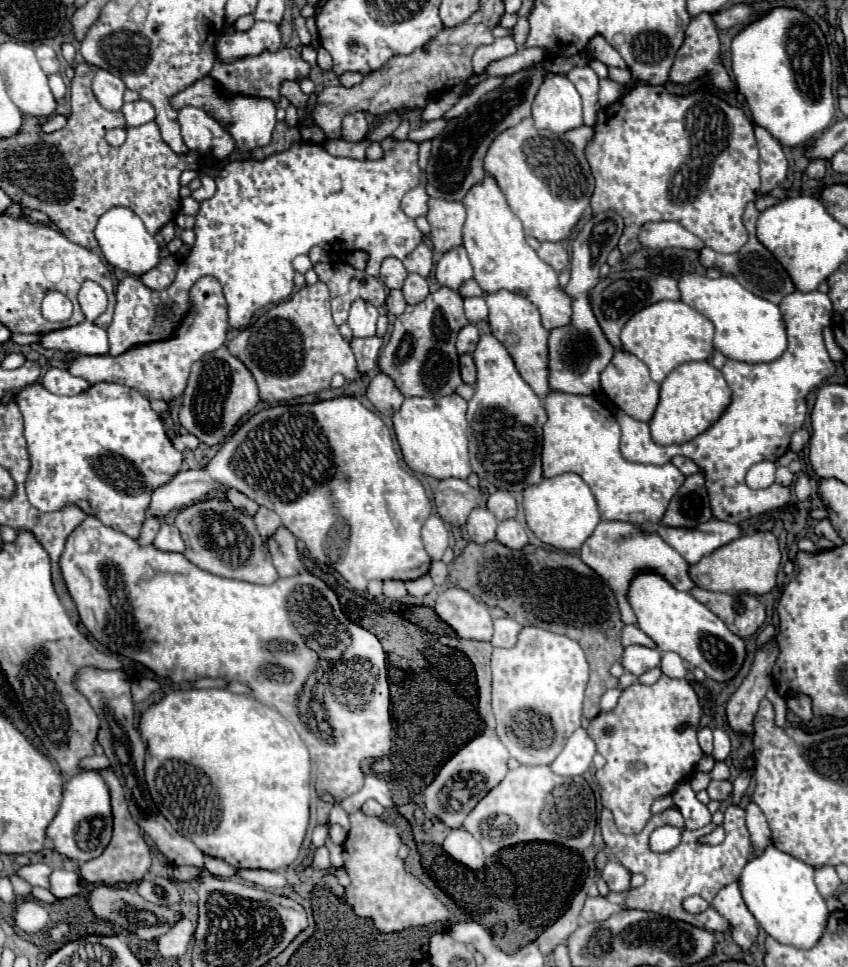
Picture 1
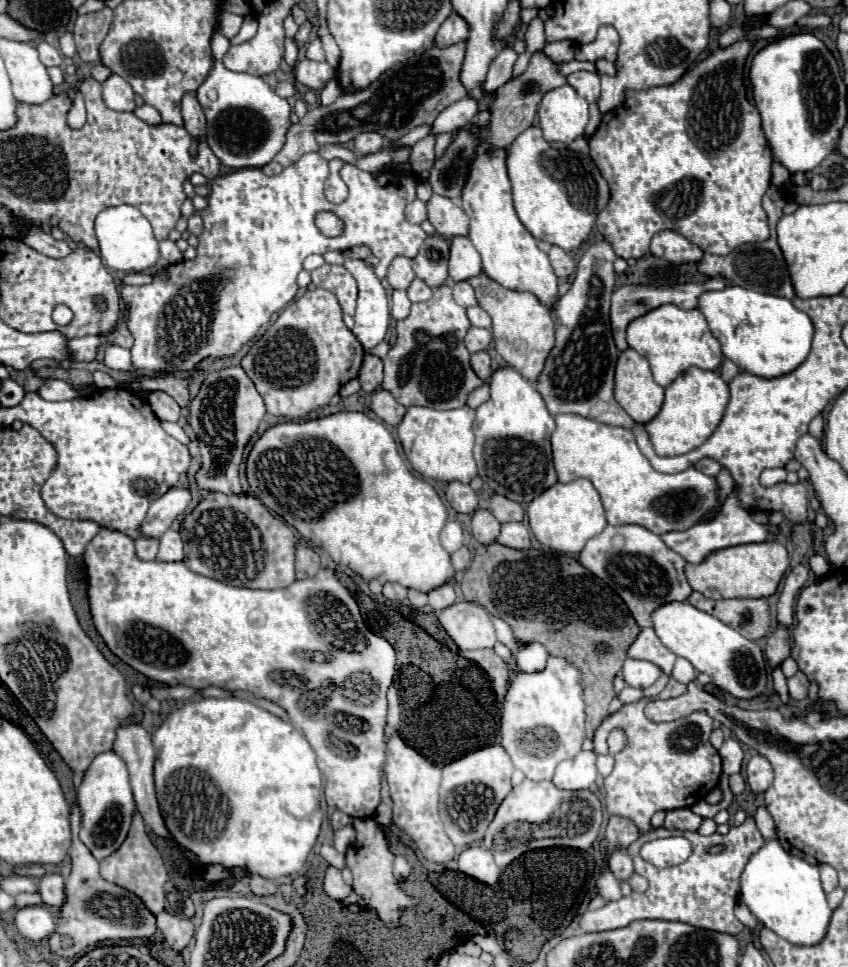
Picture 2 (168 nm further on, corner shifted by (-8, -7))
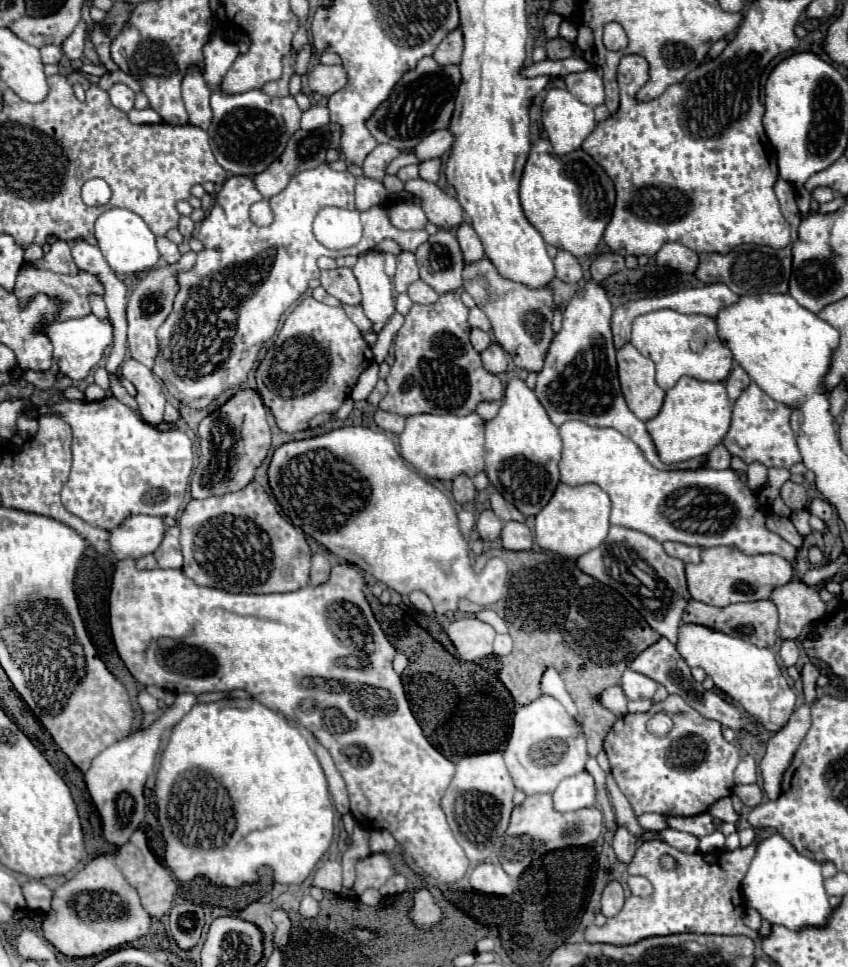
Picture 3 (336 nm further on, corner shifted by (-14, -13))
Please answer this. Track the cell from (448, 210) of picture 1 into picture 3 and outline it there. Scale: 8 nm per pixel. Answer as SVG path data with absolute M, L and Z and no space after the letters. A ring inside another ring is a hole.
M412 179L406 183L406 191L414 193L420 199L420 207L426 213L428 221L440 229L454 229L464 221L464 211L458 205L456 197L442 191L436 183L424 179Z

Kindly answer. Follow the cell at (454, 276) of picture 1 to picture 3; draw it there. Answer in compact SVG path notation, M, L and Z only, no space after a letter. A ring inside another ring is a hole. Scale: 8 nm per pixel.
M462 223L458 229L456 229L456 237L460 241L460 249L464 253L464 261L470 263L470 261L480 261L484 257L484 249L482 249L482 243L476 235L476 231L472 229L470 223Z

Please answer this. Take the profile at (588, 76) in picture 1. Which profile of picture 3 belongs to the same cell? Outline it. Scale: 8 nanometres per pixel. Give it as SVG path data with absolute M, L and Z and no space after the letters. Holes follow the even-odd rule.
M582 71L582 73L570 73L564 77L566 89L574 93L582 103L596 107L604 103L604 85L598 71Z

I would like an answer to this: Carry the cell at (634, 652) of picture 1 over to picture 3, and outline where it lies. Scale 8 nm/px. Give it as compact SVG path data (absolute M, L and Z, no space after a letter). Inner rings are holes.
M626 669L620 681L622 691L628 699L652 699L652 695L658 689L656 681L650 681L650 677L642 677L642 673L634 673L632 669Z

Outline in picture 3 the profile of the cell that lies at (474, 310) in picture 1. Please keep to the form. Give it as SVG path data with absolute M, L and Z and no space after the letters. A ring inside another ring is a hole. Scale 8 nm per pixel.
M472 307L472 309L470 309L468 323L470 323L472 327L482 329L482 331L490 331L490 321L488 321L488 317L484 315L484 311L480 311L478 307Z

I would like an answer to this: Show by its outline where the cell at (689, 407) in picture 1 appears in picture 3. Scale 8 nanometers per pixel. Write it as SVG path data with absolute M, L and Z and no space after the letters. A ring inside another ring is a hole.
M682 377L666 391L660 413L646 421L646 429L656 445L660 461L670 465L674 461L688 461L710 453L710 449L724 439L730 427L730 415L732 403L722 383L704 383L694 377Z

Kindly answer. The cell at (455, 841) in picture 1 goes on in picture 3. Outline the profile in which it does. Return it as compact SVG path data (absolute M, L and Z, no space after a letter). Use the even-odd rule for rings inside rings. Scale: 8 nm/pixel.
M480 863L470 871L470 885L474 891L486 895L512 895L514 883L498 863Z

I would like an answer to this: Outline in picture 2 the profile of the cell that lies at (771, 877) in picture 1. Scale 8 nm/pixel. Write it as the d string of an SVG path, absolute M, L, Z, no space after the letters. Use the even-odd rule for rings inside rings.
M774 839L766 841L764 847L752 855L740 879L740 901L748 905L764 927L796 947L812 947L824 939L832 909L826 903L826 893L822 891L816 865L786 853Z

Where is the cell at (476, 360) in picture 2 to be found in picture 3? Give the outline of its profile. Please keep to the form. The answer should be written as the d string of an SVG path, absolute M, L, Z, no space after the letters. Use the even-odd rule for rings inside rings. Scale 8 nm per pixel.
M492 343L480 355L482 355L482 363L484 363L486 371L490 371L490 373L502 373L502 371L506 371L508 355L506 355L506 351L498 343Z

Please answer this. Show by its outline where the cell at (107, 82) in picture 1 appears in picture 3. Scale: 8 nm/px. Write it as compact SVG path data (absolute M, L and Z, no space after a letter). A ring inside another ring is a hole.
M116 83L116 85L112 85L110 91L108 91L108 95L110 95L112 105L118 107L118 109L122 109L122 111L126 111L126 113L134 107L136 93L134 93L128 85L124 85L124 83Z

